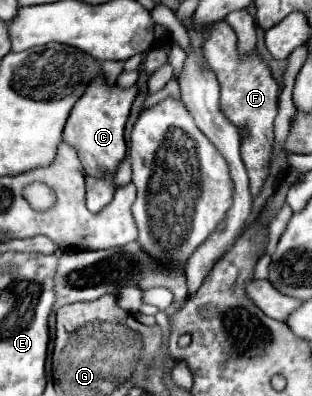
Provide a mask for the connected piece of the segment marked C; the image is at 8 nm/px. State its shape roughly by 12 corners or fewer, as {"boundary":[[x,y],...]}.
{"boundary":[[96,78],[76,102],[64,142],[88,176],[126,158],[124,124],[138,88]]}

